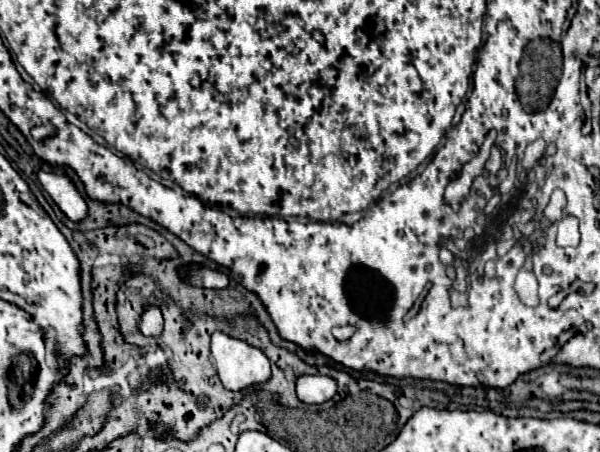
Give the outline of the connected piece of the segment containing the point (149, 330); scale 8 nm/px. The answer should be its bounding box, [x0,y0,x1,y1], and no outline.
[139,305,163,337]

